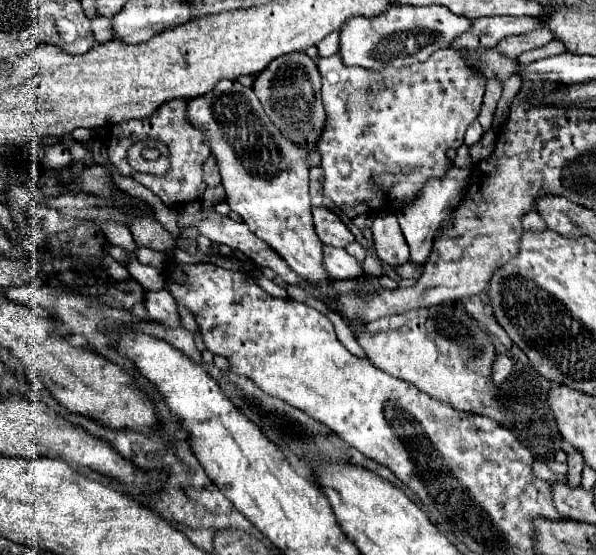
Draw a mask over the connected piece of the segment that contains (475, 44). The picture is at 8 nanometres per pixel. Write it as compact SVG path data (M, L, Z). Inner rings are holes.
M492 16L492 18L478 18L472 20L472 30L470 34L464 34L454 42L454 50L480 50L480 48L490 48L496 46L502 38L512 36L512 34L524 34L534 28L542 28L544 22L542 18L532 18L532 16Z

